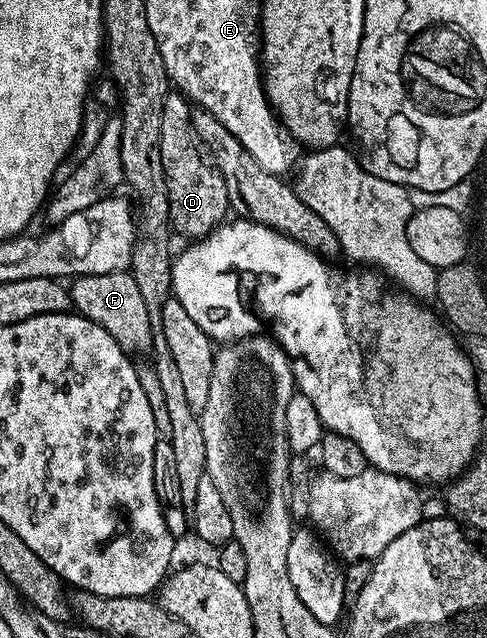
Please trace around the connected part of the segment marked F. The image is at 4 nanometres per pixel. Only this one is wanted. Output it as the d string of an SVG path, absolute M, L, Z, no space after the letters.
M129 270L108 272L106 275L92 275L75 278L69 286L73 308L81 316L98 323L118 343L125 353L151 352L156 341L154 319L146 307L142 291Z

